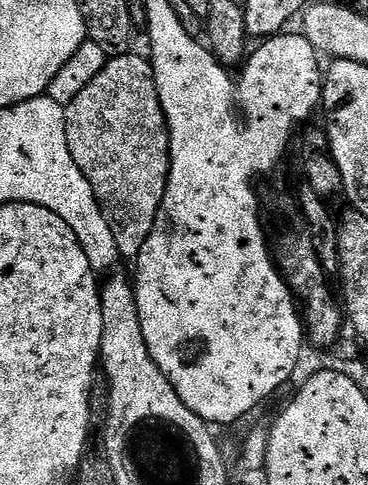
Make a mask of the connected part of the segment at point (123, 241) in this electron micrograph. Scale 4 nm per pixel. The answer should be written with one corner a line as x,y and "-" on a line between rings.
124,54
108,59
107,65
72,98
66,105
67,112
67,137
69,138
69,154
73,154
73,162
77,162
77,166
81,166
81,170
85,174
85,178
89,178
89,182
93,186
93,194
97,198
97,202
101,206
101,210
105,214
105,218
109,222
109,230
113,230
113,242
117,242
117,250
120,257
127,262
134,261
136,256
141,254
141,246
145,246
145,242
149,238
149,234
155,229
155,219
159,213
161,202
165,198
165,190
167,189
167,179
169,178
169,170
171,169
171,143
169,142
169,130
167,129
167,119
161,110
161,98
157,94
157,82
155,81
155,71
151,68
150,59
146,55
130,56

